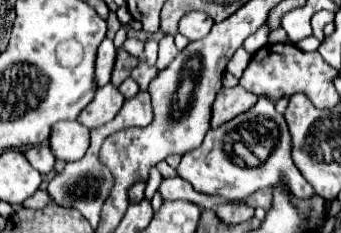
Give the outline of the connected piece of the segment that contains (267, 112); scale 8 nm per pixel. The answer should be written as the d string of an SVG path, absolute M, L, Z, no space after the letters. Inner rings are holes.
M259 97L259 103L255 103L255 107L251 107L247 113L235 117L233 121L229 121L217 129L209 129L209 133L205 135L205 141L197 149L193 149L181 157L181 163L177 167L177 175L183 177L185 181L189 181L193 185L193 189L199 193L221 195L221 197L231 199L231 201L233 199L245 199L255 189L273 187L281 177L287 177L287 185L291 187L291 191L297 199L315 197L315 189L301 177L299 169L291 161L291 135L289 135L285 117L275 111L275 105L269 97ZM245 121L251 121L249 125L253 125L255 133L257 133L257 125L267 127L267 131L271 133L271 139L269 141L265 139L265 143L273 145L273 151L267 157L267 161L263 161L255 167L249 167L243 159L239 159L239 155L233 151L235 141L229 137L229 133L233 129L239 129L241 125L245 125Z

